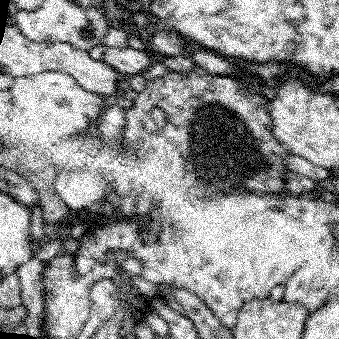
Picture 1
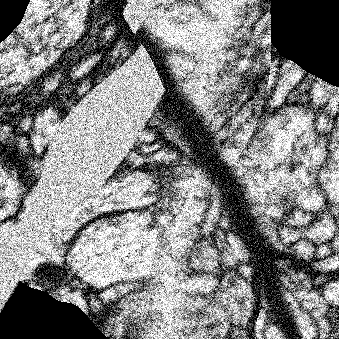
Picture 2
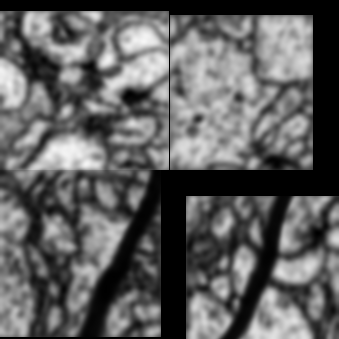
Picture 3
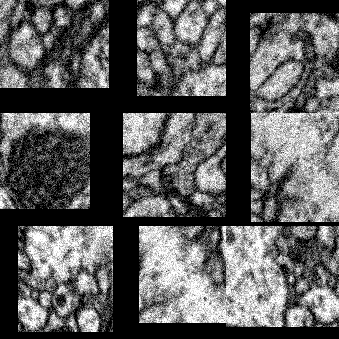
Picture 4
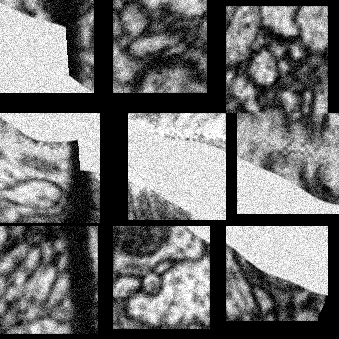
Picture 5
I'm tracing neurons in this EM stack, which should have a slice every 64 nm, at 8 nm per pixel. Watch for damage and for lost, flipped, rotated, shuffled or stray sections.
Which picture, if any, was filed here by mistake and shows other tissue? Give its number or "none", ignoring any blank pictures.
none

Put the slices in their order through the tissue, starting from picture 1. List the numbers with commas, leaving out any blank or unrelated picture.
1, 3, 4, 5, 2

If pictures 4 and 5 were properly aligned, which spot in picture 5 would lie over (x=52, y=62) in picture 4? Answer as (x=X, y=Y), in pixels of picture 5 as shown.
(x=285, y=83)

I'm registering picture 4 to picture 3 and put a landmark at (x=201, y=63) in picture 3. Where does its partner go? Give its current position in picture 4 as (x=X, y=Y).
(x=258, y=294)

